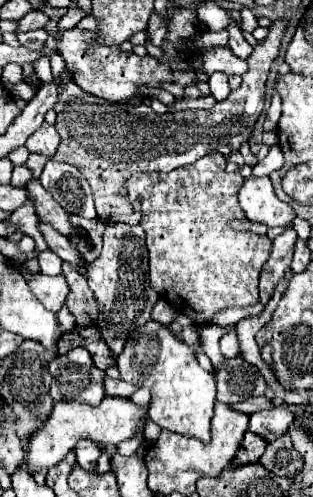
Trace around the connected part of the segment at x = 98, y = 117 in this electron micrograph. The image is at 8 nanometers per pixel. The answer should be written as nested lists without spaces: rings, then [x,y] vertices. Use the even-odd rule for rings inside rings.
[[[276,19],[270,27],[268,37],[254,47],[248,57],[248,73],[242,75],[242,85],[228,95],[228,99],[218,101],[210,111],[174,111],[156,115],[148,105],[128,105],[128,103],[108,103],[106,99],[96,99],[86,91],[80,91],[74,81],[64,83],[60,99],[54,107],[58,119],[56,129],[62,137],[54,161],[70,163],[80,169],[82,177],[90,183],[98,219],[104,223],[140,223],[140,211],[134,211],[124,183],[134,171],[172,171],[198,161],[208,153],[222,153],[228,157],[232,149],[238,149],[254,129],[256,119],[264,107],[264,87],[272,61],[278,57],[280,39],[284,35],[286,21]]]

